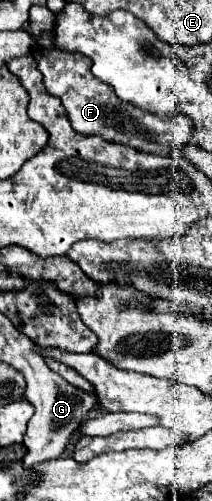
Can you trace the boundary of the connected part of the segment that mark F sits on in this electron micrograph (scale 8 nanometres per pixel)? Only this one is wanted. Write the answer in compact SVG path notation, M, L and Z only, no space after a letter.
M44 48L36 50L34 56L38 60L38 70L42 72L46 92L50 96L60 98L66 116L78 134L100 136L108 142L132 146L134 150L158 156L180 156L178 150L190 144L192 122L188 122L188 118L184 116L156 118L156 114L148 114L138 106L128 106L126 102L120 102L120 98L112 94L112 88L108 84L92 76L90 72L92 60L88 56L78 52L68 54L66 50L44 50Z

